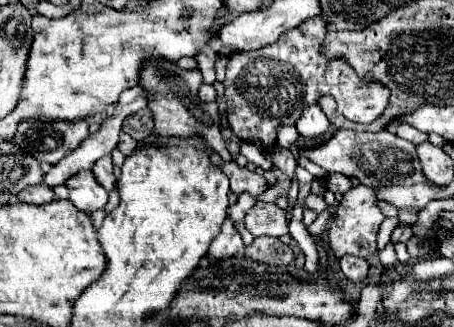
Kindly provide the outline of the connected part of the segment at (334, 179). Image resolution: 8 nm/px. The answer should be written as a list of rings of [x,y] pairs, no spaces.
[[[329,174],[329,176],[325,178],[325,186],[327,186],[329,190],[333,190],[333,192],[343,194],[343,192],[347,192],[347,190],[351,188],[351,182],[349,182],[349,178],[345,178],[343,174]]]

